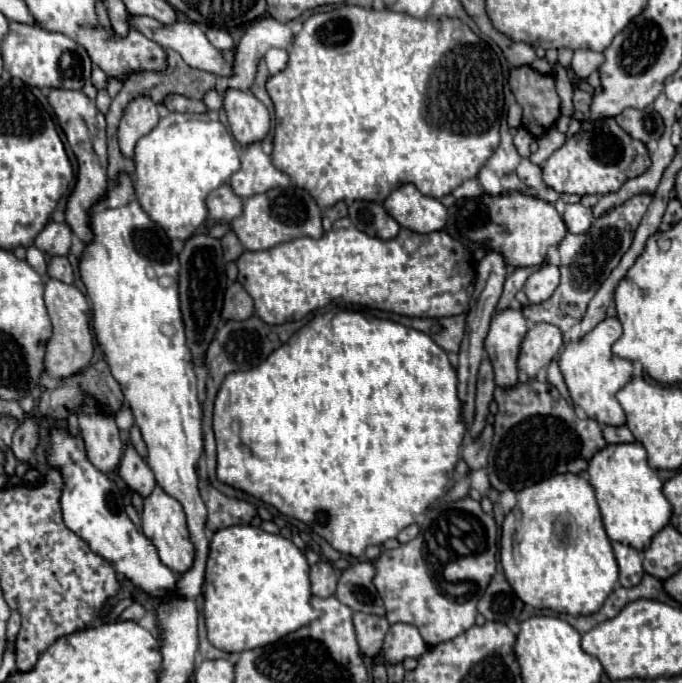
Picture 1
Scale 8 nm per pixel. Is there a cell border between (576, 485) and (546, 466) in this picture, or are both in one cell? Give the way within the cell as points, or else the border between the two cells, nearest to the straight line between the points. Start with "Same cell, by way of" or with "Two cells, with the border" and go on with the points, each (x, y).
Two cells, with the border (518, 492), (521, 492), (525, 487), (538, 483), (541, 479), (551, 478), (553, 475), (567, 473), (585, 475)

